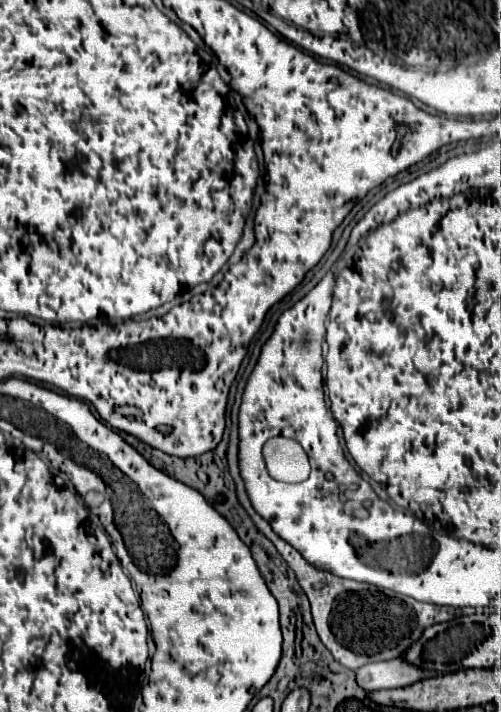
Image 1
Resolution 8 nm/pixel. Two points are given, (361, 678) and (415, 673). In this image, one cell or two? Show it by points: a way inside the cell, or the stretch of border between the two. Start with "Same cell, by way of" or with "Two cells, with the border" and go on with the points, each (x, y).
Same cell, by way of (366, 683)

